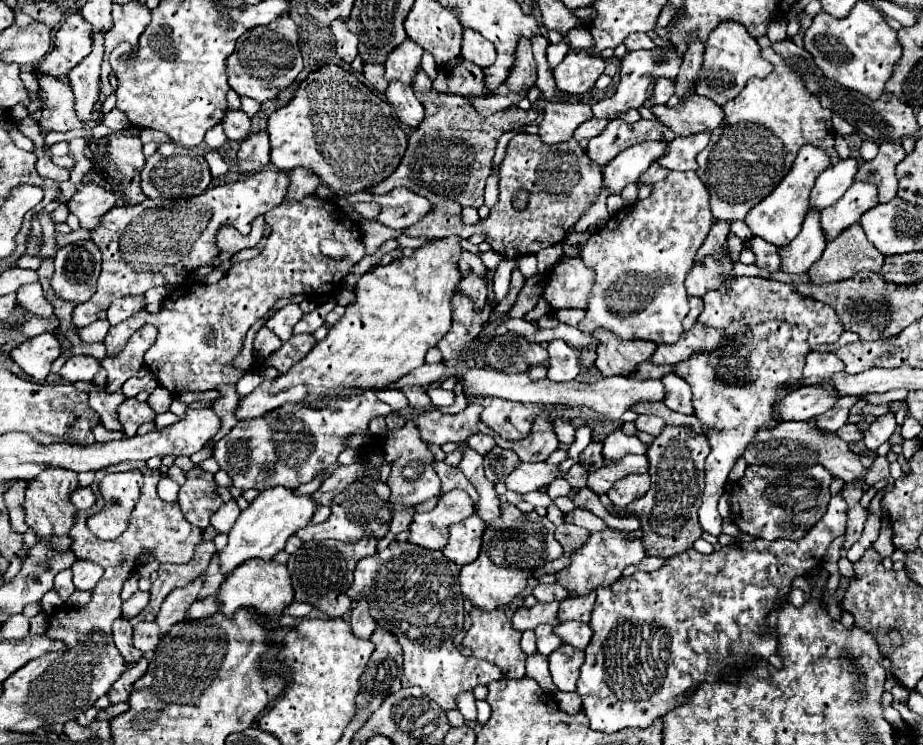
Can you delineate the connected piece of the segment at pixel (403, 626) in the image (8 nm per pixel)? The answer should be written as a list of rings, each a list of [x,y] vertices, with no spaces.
[[[392,542],[388,548],[376,552],[370,558],[358,562],[354,570],[354,582],[348,588],[350,600],[366,598],[370,602],[370,616],[376,620],[378,626],[390,630],[398,638],[398,644],[404,652],[404,672],[402,672],[402,686],[420,686],[422,692],[438,702],[444,710],[454,710],[454,698],[460,692],[472,692],[478,684],[490,684],[502,678],[498,666],[478,660],[474,656],[462,656],[454,644],[454,636],[464,626],[464,596],[458,586],[460,566],[446,560],[440,550],[426,550],[422,546],[414,546],[410,542]]]

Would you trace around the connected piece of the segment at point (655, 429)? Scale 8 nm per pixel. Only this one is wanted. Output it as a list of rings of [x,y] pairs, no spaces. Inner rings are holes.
[[[638,416],[638,420],[634,424],[636,424],[638,430],[648,432],[650,436],[658,436],[666,426],[666,422],[662,418],[658,418],[658,416]]]

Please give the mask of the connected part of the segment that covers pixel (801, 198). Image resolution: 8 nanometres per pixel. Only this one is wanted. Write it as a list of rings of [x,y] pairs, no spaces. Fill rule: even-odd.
[[[802,146],[802,150],[796,156],[796,162],[792,164],[790,172],[784,176],[784,180],[778,184],[778,188],[768,194],[768,198],[764,198],[760,204],[756,204],[744,218],[744,222],[748,224],[748,228],[752,230],[754,236],[764,238],[766,242],[772,242],[774,246],[782,248],[788,242],[792,242],[794,236],[798,236],[802,222],[808,214],[808,194],[810,188],[814,186],[814,180],[820,176],[820,172],[824,172],[830,166],[830,158],[824,150],[818,150],[814,146]]]

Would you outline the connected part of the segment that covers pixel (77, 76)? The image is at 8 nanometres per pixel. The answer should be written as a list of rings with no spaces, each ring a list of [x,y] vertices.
[[[96,34],[94,48],[88,54],[88,58],[84,58],[70,72],[70,82],[72,82],[72,92],[74,92],[74,110],[76,110],[76,116],[84,124],[92,120],[92,110],[100,94],[100,64],[102,64],[102,54],[104,54],[102,44],[104,44],[104,36]]]

